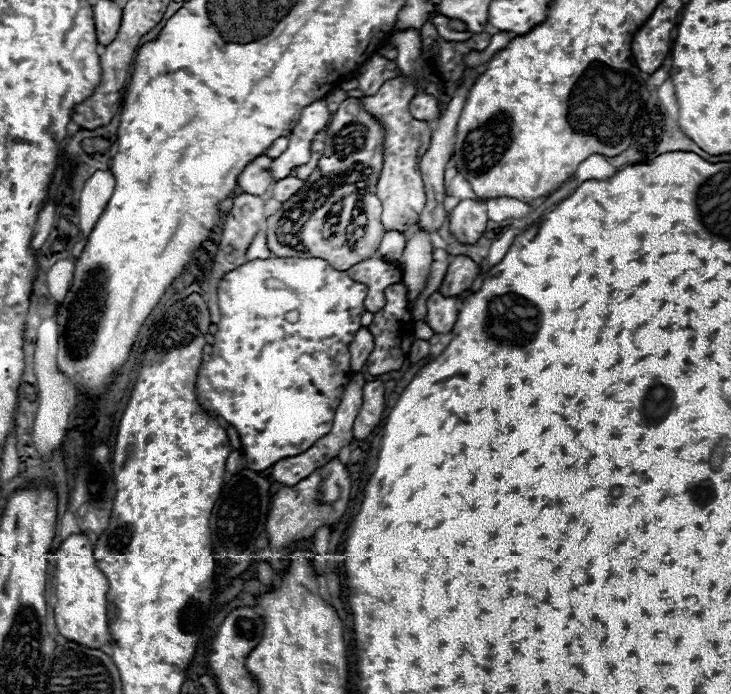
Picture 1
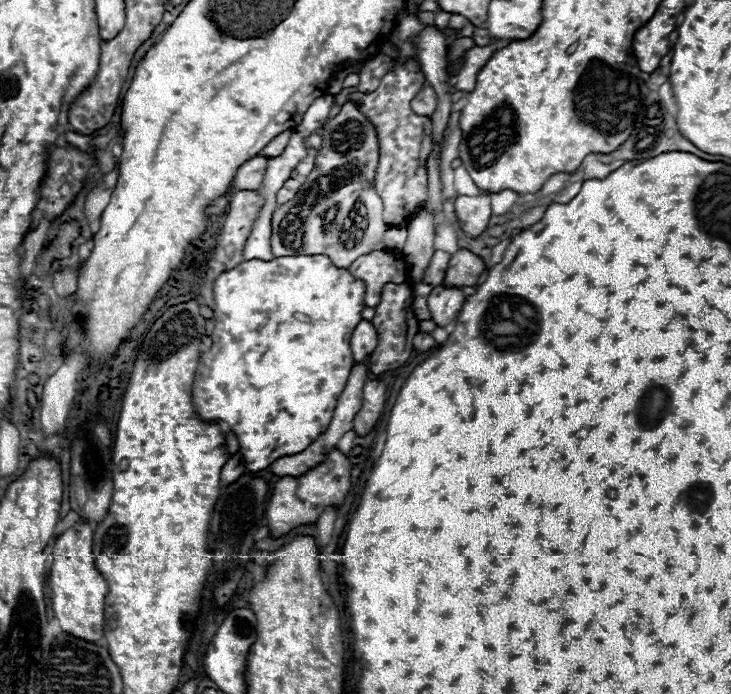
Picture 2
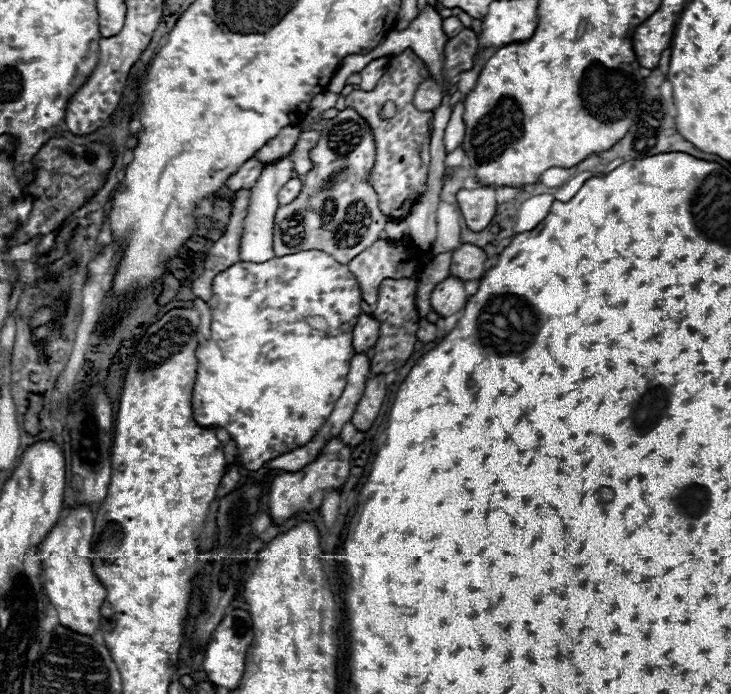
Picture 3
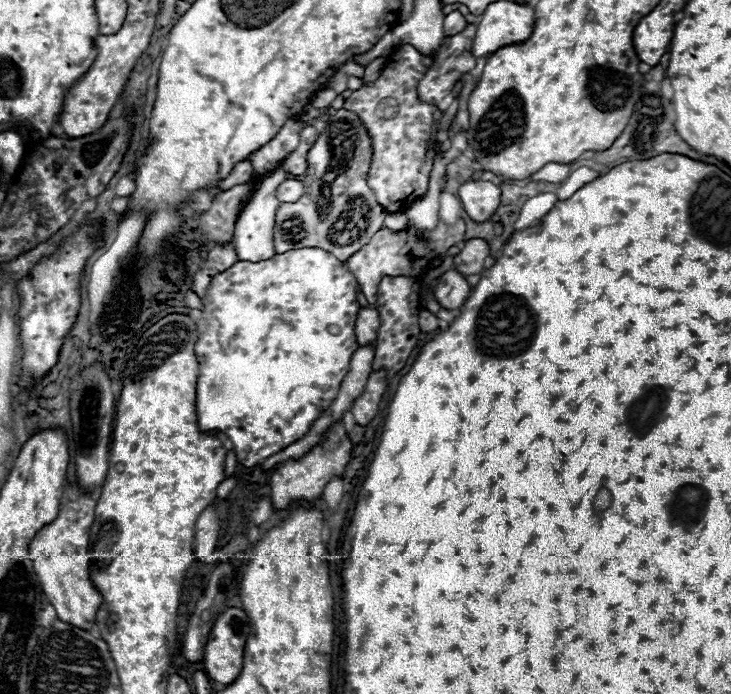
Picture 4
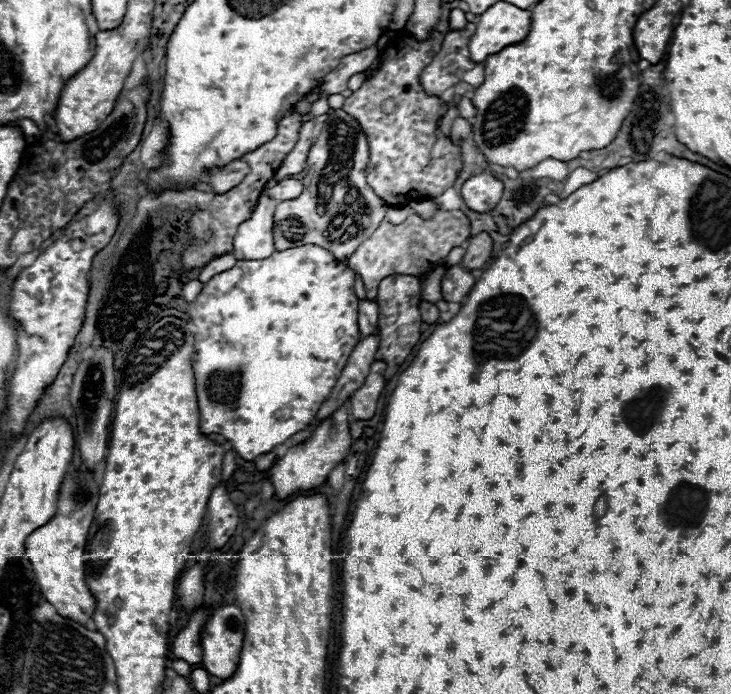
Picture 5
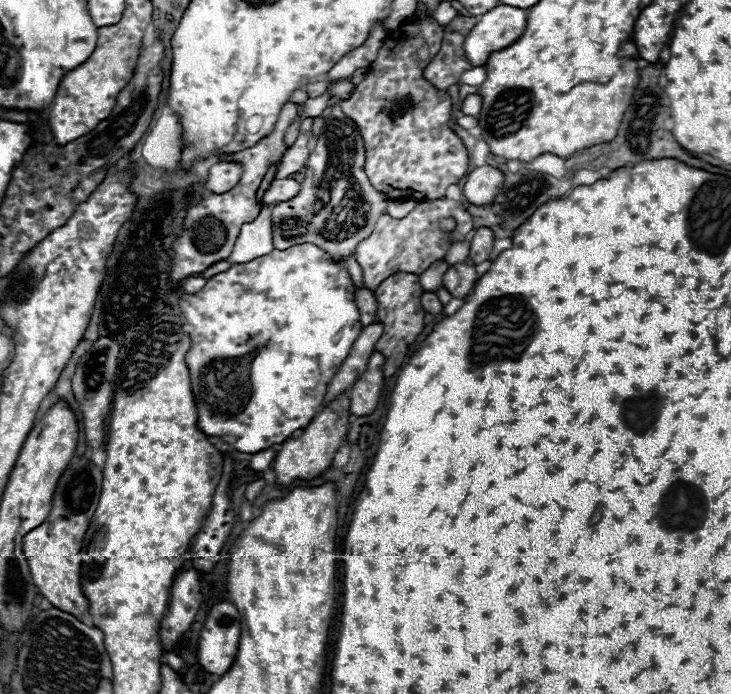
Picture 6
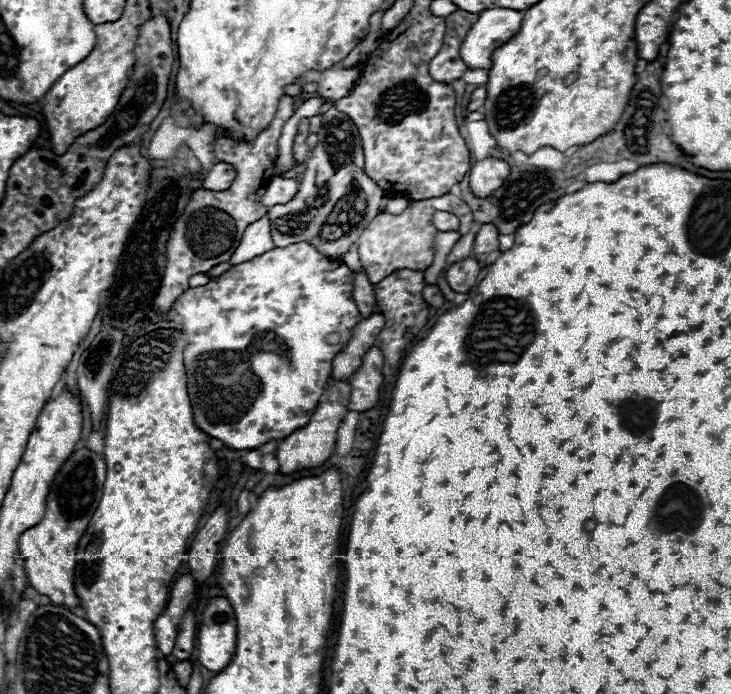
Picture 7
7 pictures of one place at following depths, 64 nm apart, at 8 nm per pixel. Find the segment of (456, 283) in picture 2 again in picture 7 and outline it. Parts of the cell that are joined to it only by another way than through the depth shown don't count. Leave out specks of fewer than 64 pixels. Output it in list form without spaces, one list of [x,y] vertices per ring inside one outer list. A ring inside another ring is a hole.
[[[482,224],[476,238],[474,238],[474,250],[472,256],[478,262],[484,262],[484,258],[498,248],[498,228],[492,224]]]

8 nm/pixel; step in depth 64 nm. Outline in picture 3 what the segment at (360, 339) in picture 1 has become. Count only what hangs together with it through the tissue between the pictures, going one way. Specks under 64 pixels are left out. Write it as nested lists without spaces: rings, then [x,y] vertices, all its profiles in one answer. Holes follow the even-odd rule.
[[[360,314],[358,322],[354,326],[354,334],[352,334],[352,346],[356,354],[366,354],[374,348],[376,340],[378,340],[378,326],[376,320],[372,316]]]

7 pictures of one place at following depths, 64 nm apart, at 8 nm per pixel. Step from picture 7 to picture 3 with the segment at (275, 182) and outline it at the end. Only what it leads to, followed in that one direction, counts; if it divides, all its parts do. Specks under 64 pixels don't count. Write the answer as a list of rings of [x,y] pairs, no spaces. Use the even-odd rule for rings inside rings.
[[[300,178],[288,180],[288,184],[284,184],[284,188],[280,188],[280,192],[278,192],[278,202],[280,204],[290,204],[300,194],[300,188],[302,188]]]

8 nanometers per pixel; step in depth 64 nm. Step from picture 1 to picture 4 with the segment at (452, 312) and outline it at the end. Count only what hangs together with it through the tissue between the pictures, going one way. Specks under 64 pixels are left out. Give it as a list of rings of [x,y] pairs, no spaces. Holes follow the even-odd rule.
[[[448,270],[434,286],[434,298],[446,310],[460,308],[466,302],[468,294],[470,294],[470,286],[466,278],[456,270]]]

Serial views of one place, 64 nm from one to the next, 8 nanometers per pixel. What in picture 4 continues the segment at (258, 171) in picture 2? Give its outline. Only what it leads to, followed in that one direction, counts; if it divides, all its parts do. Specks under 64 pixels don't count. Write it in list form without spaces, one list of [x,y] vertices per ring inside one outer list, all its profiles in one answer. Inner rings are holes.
[[[244,160],[244,162],[236,164],[236,168],[224,180],[218,182],[218,188],[220,190],[228,190],[228,188],[232,188],[236,184],[244,184],[244,182],[248,182],[252,178],[252,172],[254,172],[252,162],[250,160]]]

